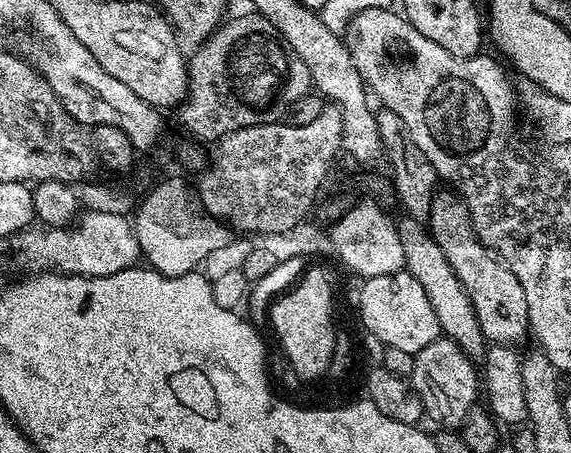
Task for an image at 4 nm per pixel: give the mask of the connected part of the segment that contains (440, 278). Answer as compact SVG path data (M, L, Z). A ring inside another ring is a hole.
M407 215L400 217L400 219L397 218L395 226L402 245L405 270L414 275L426 292L430 305L438 316L441 332L452 341L459 343L459 346L469 357L481 358L486 351L486 338L461 281L454 275L453 268L446 262L442 249L433 240L427 226Z

